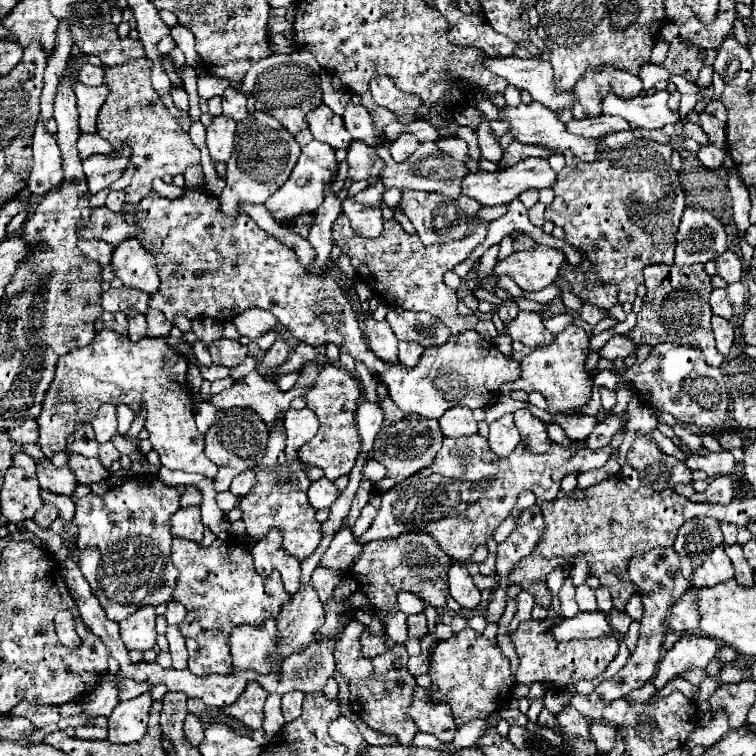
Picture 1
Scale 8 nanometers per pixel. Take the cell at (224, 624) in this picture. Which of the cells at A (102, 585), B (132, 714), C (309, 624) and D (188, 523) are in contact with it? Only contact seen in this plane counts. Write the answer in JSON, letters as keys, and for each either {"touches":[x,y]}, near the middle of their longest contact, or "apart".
{"A":{"touches":[174,567]},"B":"apart","C":{"touches":[282,606]},"D":{"touches":[187,539]}}

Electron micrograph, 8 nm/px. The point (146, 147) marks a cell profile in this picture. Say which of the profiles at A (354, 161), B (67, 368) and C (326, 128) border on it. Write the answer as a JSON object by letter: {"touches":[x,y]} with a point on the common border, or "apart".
{"A":"apart","B":"apart","C":"apart"}

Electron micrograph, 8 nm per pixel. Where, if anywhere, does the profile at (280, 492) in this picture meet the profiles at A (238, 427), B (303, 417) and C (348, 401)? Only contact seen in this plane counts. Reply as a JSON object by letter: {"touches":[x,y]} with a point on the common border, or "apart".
{"A":{"touches":[265,447]},"B":{"touches":[285,442]},"C":{"touches":[300,460]}}

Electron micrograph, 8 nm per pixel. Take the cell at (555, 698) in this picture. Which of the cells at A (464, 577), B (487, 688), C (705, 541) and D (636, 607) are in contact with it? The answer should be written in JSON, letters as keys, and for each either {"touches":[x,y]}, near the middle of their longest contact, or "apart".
{"A":"apart","B":"apart","C":{"touches":[679,565]},"D":{"touches":[643,604]}}

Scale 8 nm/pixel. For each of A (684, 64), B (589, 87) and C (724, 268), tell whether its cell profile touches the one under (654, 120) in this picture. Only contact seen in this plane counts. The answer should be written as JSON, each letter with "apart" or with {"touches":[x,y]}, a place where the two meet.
{"A":"apart","B":{"touches":[617,96]},"C":"apart"}

